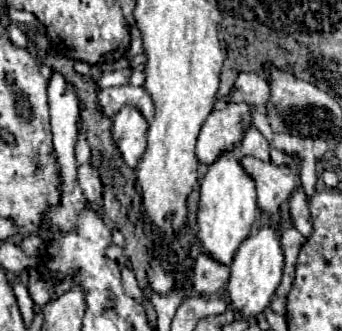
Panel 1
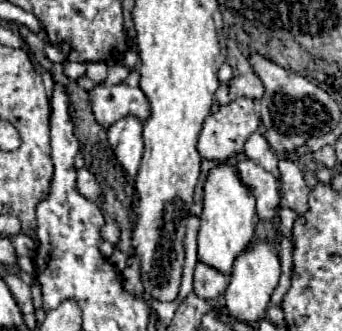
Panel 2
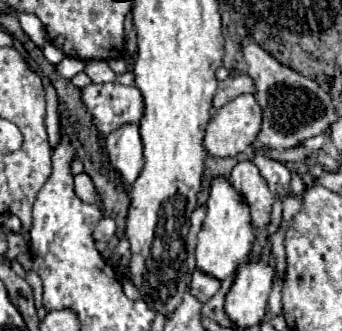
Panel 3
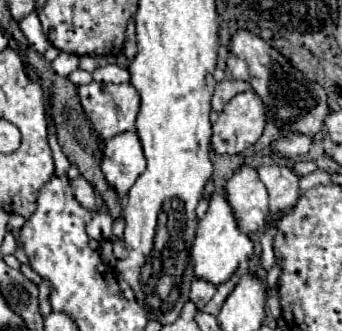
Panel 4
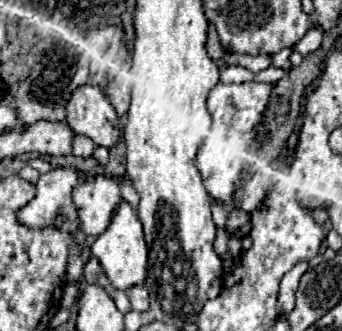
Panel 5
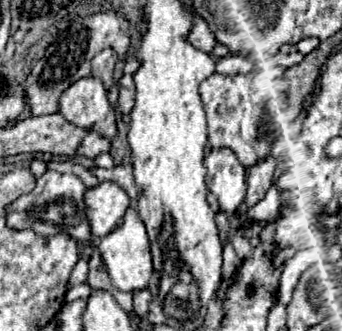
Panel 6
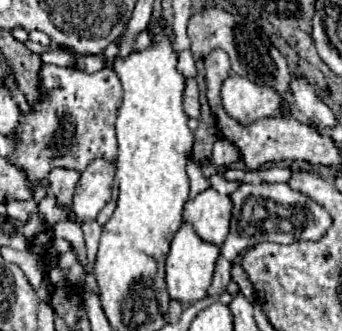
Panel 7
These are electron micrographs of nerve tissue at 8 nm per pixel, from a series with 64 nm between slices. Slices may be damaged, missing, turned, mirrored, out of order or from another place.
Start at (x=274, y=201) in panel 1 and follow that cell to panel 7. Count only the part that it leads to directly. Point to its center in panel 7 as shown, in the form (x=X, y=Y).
(x=210, y=213)

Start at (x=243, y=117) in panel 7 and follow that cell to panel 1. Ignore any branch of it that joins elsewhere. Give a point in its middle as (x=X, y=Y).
(x=223, y=130)

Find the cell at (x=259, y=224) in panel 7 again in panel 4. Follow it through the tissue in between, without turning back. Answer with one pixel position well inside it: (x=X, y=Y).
(x=282, y=183)

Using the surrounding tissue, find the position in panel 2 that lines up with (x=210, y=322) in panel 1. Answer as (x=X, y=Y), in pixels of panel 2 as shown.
(x=210, y=322)

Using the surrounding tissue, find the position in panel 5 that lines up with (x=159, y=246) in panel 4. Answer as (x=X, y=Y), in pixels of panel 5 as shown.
(x=178, y=244)

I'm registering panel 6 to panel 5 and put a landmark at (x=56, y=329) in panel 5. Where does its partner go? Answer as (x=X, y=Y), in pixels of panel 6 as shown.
(x=58, y=327)

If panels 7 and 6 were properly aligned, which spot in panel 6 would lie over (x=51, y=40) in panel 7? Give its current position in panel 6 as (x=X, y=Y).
(x=275, y=48)

